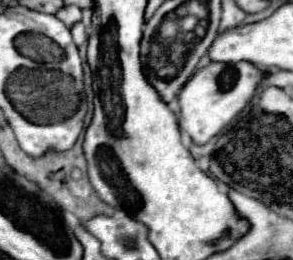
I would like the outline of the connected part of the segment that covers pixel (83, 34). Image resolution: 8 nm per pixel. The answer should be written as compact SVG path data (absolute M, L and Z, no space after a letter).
M76 22L76 24L70 28L70 32L72 32L72 38L74 38L76 46L80 46L80 44L84 44L84 42L88 40L88 30L86 30L86 26L84 26L82 22Z

